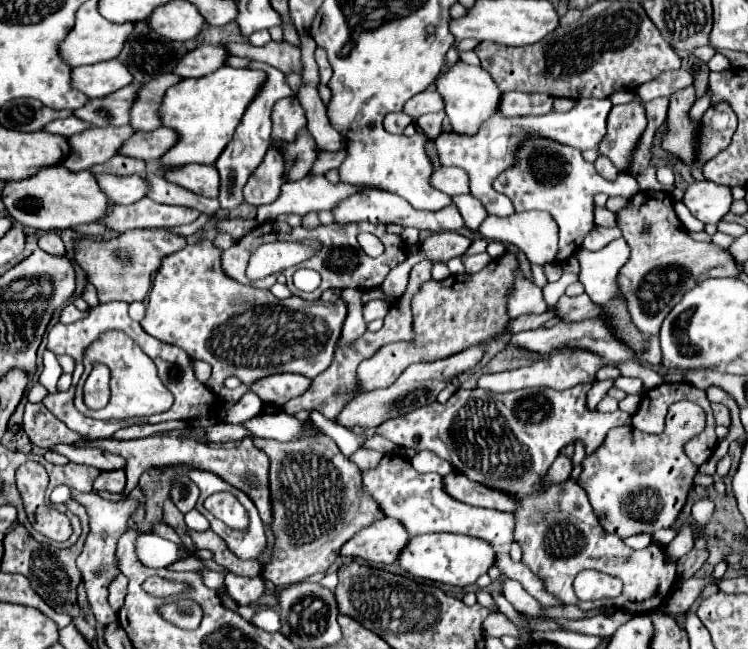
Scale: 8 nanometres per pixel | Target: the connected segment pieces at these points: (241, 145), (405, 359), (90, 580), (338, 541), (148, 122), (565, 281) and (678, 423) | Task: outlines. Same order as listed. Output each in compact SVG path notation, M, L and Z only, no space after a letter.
M251 62L249 64L251 70L263 70L267 74L267 86L261 88L261 94L257 94L257 98L249 104L241 126L237 128L233 140L229 142L229 146L225 146L225 150L221 152L221 156L217 158L217 170L221 176L221 184L219 184L219 204L221 210L233 210L237 206L241 206L243 200L243 186L247 184L251 172L263 162L265 150L269 146L269 134L271 134L271 110L273 104L277 102L277 98L285 98L285 96L295 96L295 92L289 88L289 84L285 82L285 74L281 74L279 70L273 70L271 66L265 66L263 62Z
M505 252L501 258L491 260L491 264L477 274L459 274L443 282L433 280L421 286L417 298L413 298L415 340L381 346L373 358L361 362L357 370L361 386L365 390L391 386L409 364L447 358L503 334L511 320L507 316L507 296L517 274L517 256Z
M73 490L73 498L77 502L81 502L87 510L89 510L89 526L91 526L91 532L85 540L85 546L83 546L83 554L77 558L77 566L81 570L81 576L83 576L83 584L85 584L85 590L87 590L87 598L89 598L89 604L93 608L93 614L97 618L99 624L107 626L111 622L117 620L117 614L115 610L109 606L107 602L107 596L109 596L109 584L121 574L119 566L117 566L117 540L119 536L127 530L127 520L129 516L137 510L139 506L139 500L135 498L127 498L123 502L109 502L109 500L103 500L99 494L95 492L89 492L89 494L77 494L77 490Z
M215 424L207 430L207 440L221 444L235 444L245 436L249 436L253 444L269 456L271 530L275 534L275 544L269 562L261 566L261 578L273 582L275 586L289 586L313 574L325 572L339 558L339 550L349 538L385 518L379 504L363 490L361 484L361 470L375 468L383 458L381 452L359 448L351 458L359 466L357 468L327 436L277 442L253 436L245 426Z
M163 74L161 78L147 82L145 90L141 90L141 94L137 94L137 102L133 104L131 126L141 132L153 132L153 130L161 128L161 118L159 118L161 100L163 100L167 88L179 84L181 80L183 78L177 74Z
M563 272L563 276L561 276L551 288L543 288L543 298L545 298L545 302L549 304L549 306L555 304L555 302L565 294L565 288L567 288L571 282L575 282L575 280L577 280L575 274Z
M677 402L668 409L667 426L663 434L645 434L637 428L631 426L621 426L609 430L605 436L605 442L591 454L585 456L581 462L581 474L579 474L579 484L585 488L591 506L607 532L617 532L621 538L627 538L637 532L649 532L653 534L655 530L669 528L673 526L677 514L685 506L687 494L693 486L693 476L697 472L697 466L685 458L685 442L705 428L705 412L695 404L695 402Z

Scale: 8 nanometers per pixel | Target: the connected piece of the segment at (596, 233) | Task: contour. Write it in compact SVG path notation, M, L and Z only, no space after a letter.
M595 225L584 239L581 247L590 251L597 251L620 237L622 237L622 232L618 227L605 228Z

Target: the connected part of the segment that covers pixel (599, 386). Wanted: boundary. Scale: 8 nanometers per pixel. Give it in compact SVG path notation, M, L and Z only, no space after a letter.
M597 380L587 396L589 408L595 408L599 404L599 400L609 392L609 388L613 388L613 384L615 384L615 380Z

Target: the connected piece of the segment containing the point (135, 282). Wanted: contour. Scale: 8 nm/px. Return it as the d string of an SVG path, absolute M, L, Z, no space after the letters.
M127 230L113 240L91 240L91 238L75 238L75 256L73 260L87 272L89 282L97 288L99 302L135 302L145 300L155 272L161 266L161 260L185 248L185 238L175 236L163 230Z

